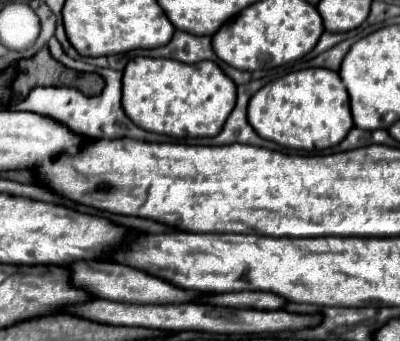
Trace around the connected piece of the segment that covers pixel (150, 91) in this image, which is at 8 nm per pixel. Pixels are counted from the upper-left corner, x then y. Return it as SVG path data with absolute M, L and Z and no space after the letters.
M135 57L127 63L123 71L123 109L129 119L141 129L171 135L171 137L215 137L219 135L225 119L235 107L235 83L221 71L213 61L201 63L177 63L175 59L153 59L153 57Z

